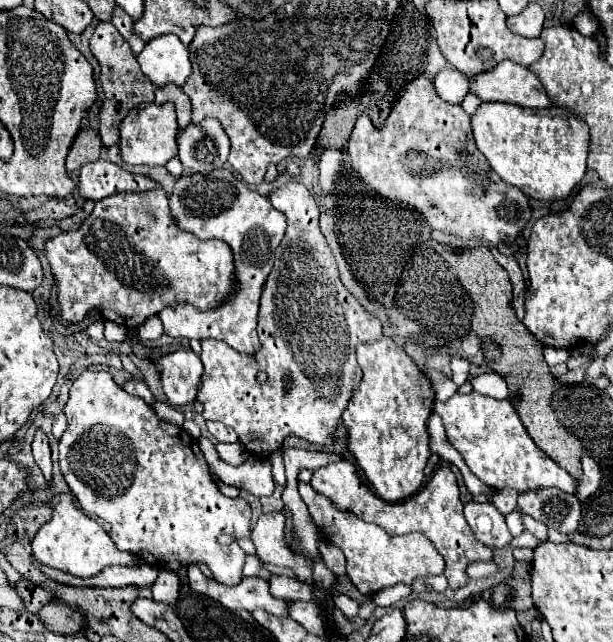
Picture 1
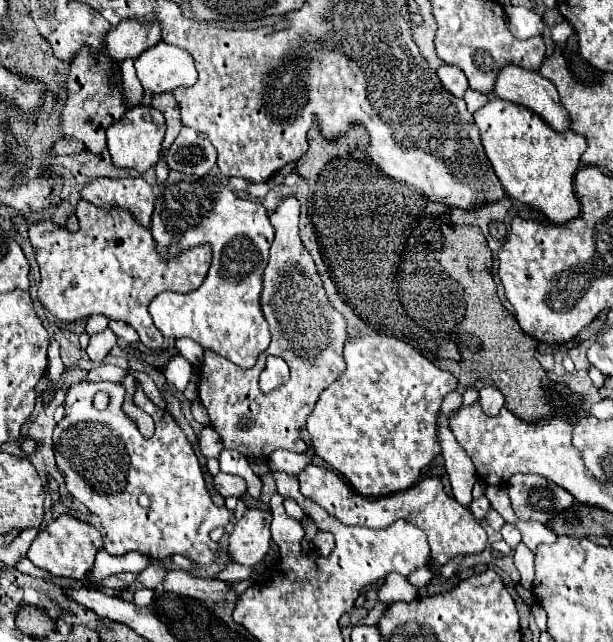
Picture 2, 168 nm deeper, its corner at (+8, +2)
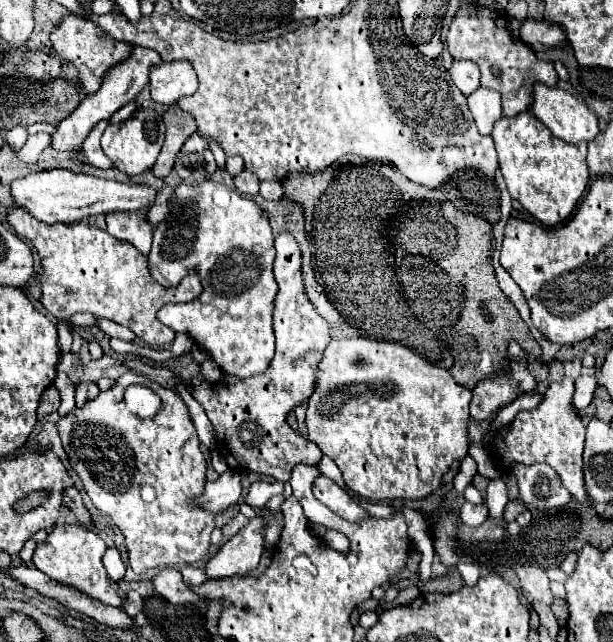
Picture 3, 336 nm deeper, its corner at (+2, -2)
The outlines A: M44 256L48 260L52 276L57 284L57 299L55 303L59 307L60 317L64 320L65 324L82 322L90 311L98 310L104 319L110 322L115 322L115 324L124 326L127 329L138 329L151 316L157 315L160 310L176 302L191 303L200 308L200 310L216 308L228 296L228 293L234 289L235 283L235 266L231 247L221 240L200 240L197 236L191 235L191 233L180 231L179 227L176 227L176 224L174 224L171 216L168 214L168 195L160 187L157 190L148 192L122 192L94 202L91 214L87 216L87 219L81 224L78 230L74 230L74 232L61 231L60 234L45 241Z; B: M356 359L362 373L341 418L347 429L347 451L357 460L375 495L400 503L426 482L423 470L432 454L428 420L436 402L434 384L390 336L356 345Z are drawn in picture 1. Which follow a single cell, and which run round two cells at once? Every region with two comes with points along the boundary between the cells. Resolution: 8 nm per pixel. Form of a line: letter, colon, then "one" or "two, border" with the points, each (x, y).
A: one
B: one

